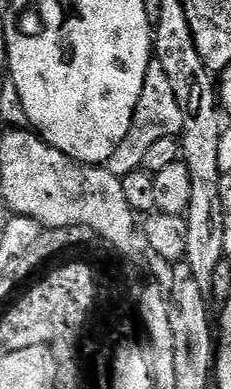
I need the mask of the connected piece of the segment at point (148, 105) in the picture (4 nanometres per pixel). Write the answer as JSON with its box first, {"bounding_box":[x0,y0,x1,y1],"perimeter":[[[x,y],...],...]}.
{"bounding_box":[107,60,183,179],"perimeter":[[[154,60],[147,68],[147,80],[143,80],[143,92],[139,92],[139,104],[135,104],[135,116],[131,120],[131,128],[127,128],[127,136],[123,136],[119,148],[111,152],[107,169],[120,179],[142,169],[147,152],[159,140],[176,139],[182,128],[183,112],[179,108],[179,100],[175,97],[171,79],[163,70],[163,64]]]}

